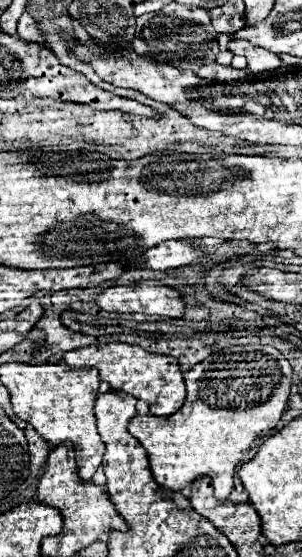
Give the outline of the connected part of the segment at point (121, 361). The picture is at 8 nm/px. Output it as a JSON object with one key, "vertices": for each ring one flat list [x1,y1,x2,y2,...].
{"vertices":[[107,343,107,345,87,345,63,355,69,367,97,367,101,381,107,381,111,389,125,391,135,399,143,399,149,411,159,417,173,415,185,401,185,383,179,371,179,363,171,355,159,355,129,343]]}

